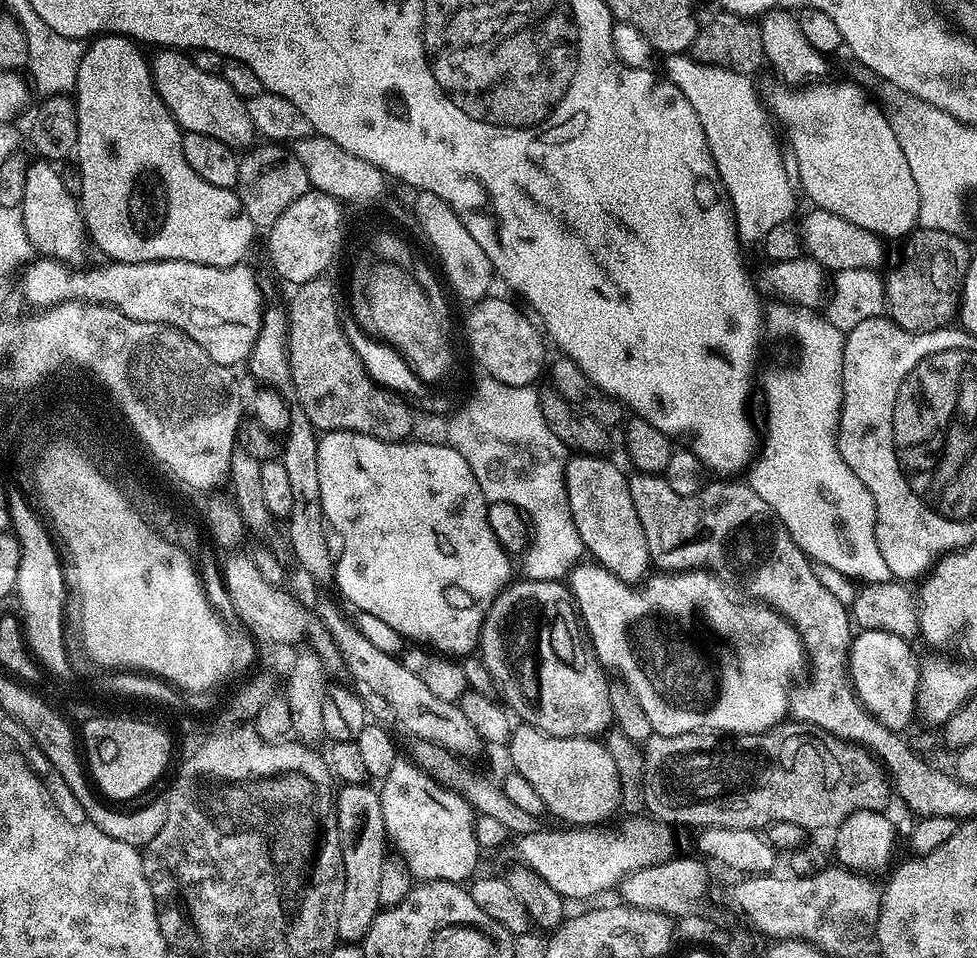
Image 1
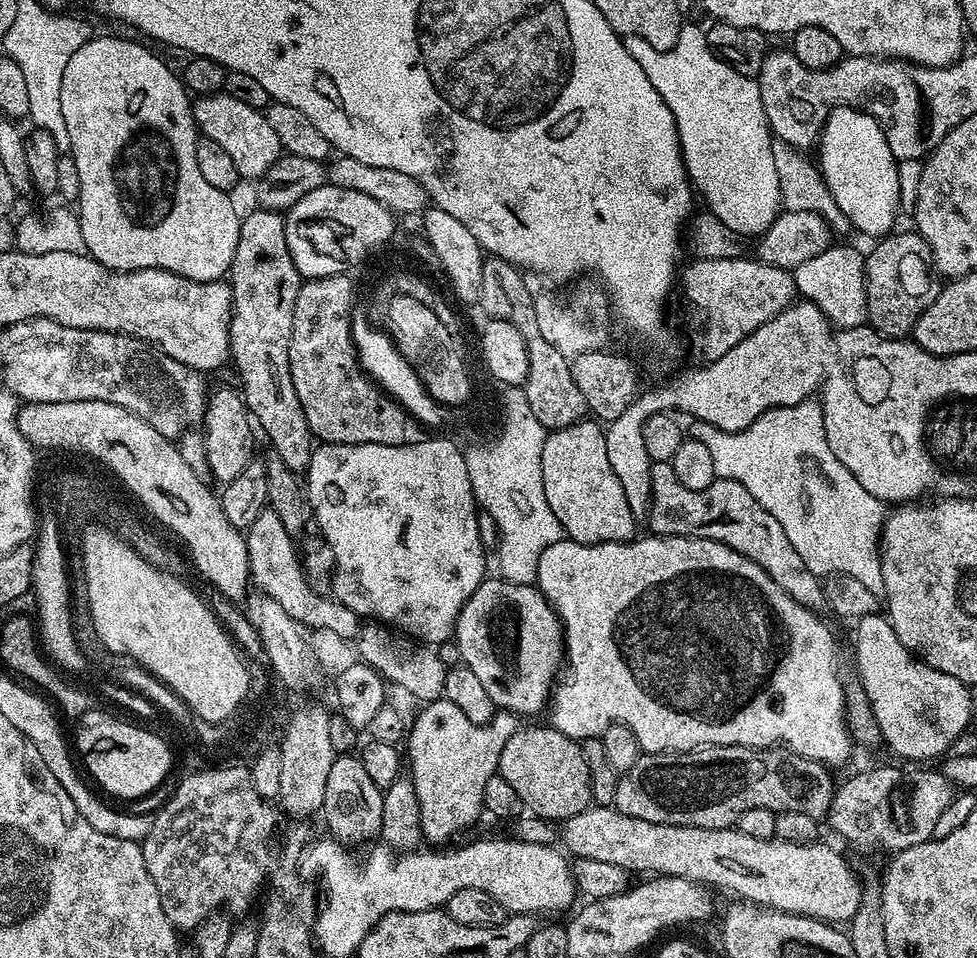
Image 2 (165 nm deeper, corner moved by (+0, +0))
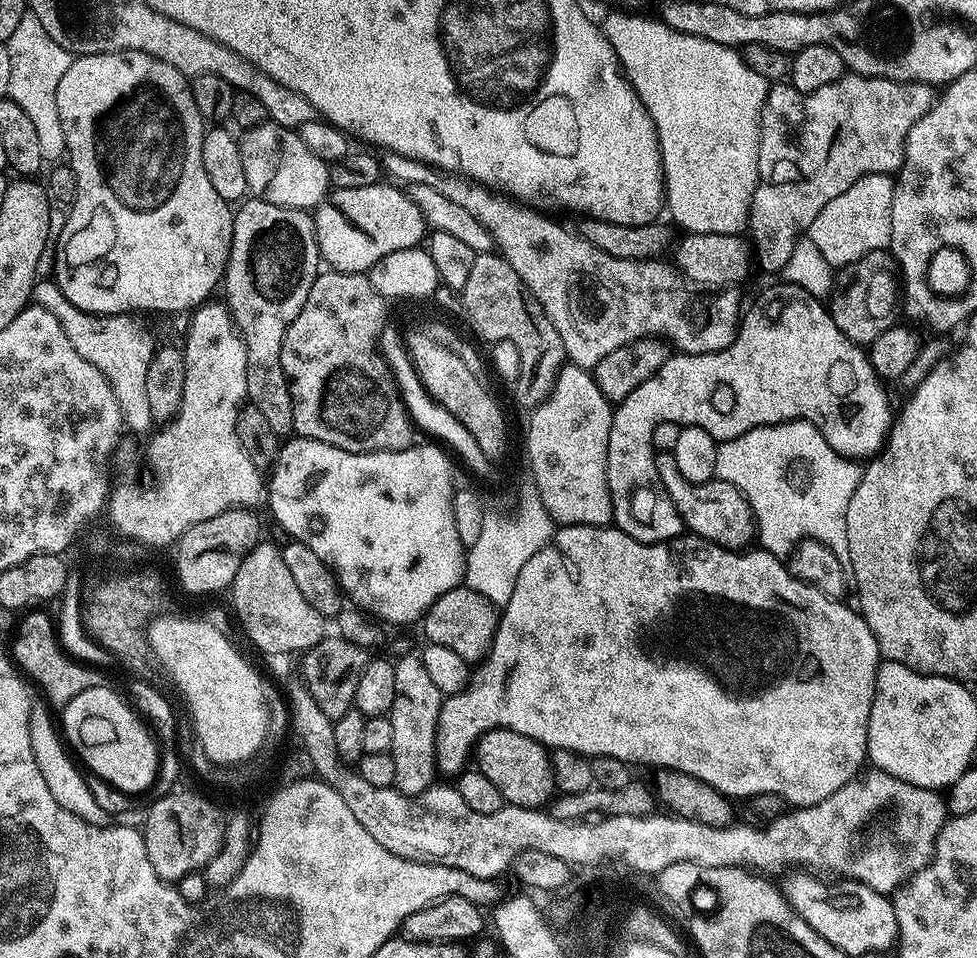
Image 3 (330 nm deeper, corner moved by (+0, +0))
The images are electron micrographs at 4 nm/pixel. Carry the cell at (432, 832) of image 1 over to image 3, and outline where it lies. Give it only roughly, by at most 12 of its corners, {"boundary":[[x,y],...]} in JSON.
{"boundary":[[570,524],[445,699],[808,808],[880,647],[779,556]]}

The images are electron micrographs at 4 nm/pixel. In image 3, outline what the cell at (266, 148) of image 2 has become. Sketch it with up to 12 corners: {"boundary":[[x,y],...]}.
{"boundary":[[265,122],[239,137],[248,191],[312,210],[329,165],[299,131]]}

